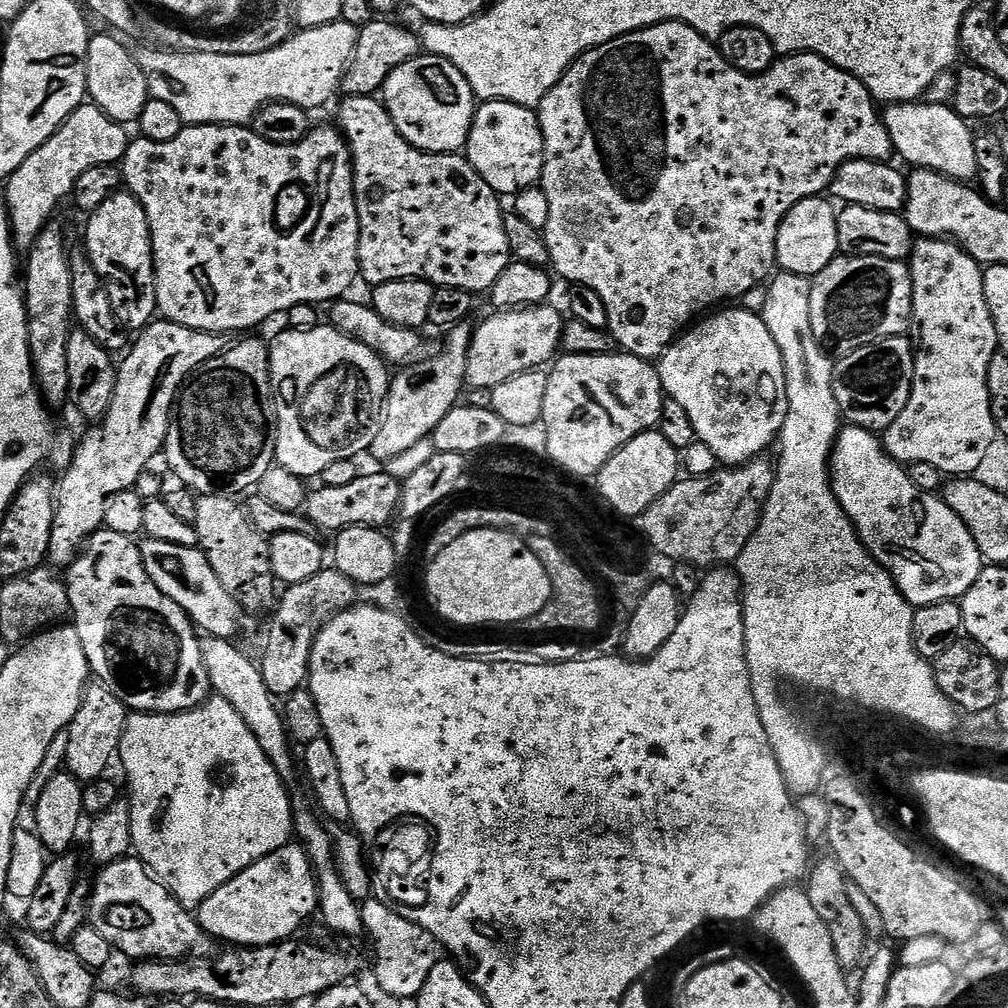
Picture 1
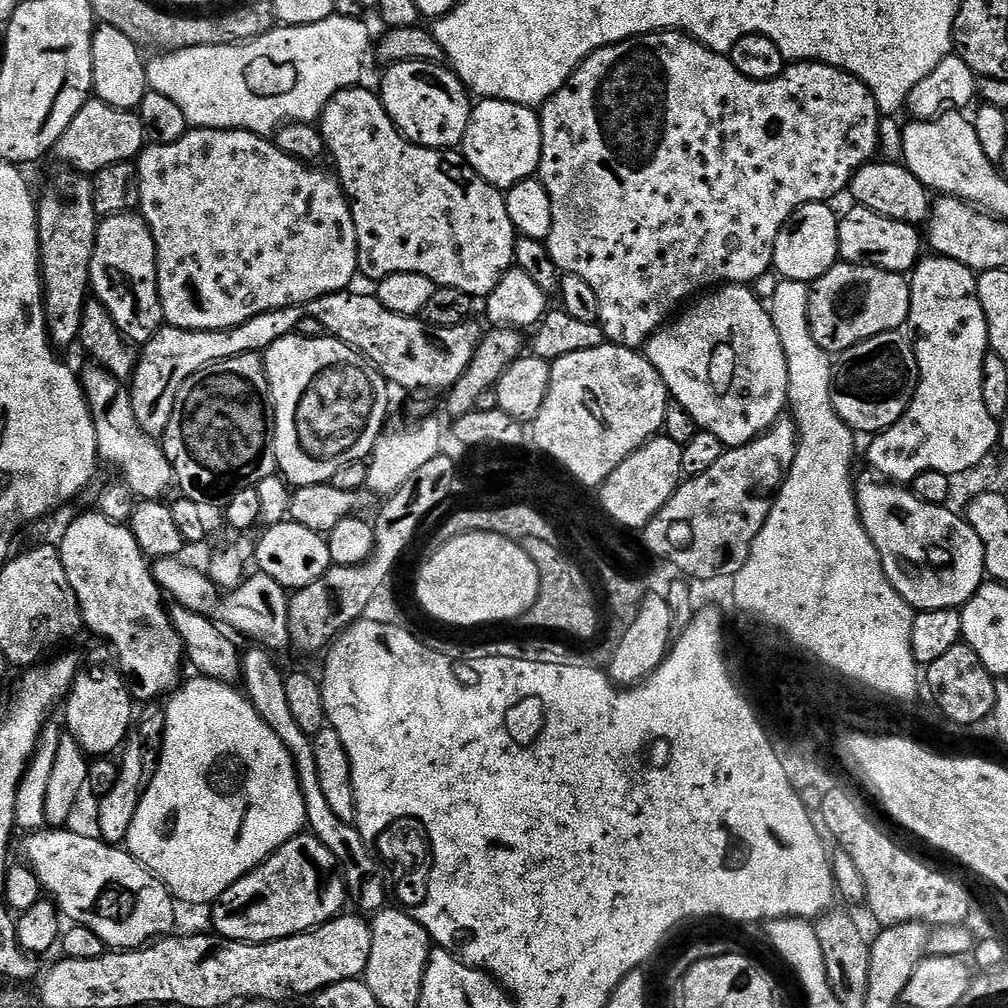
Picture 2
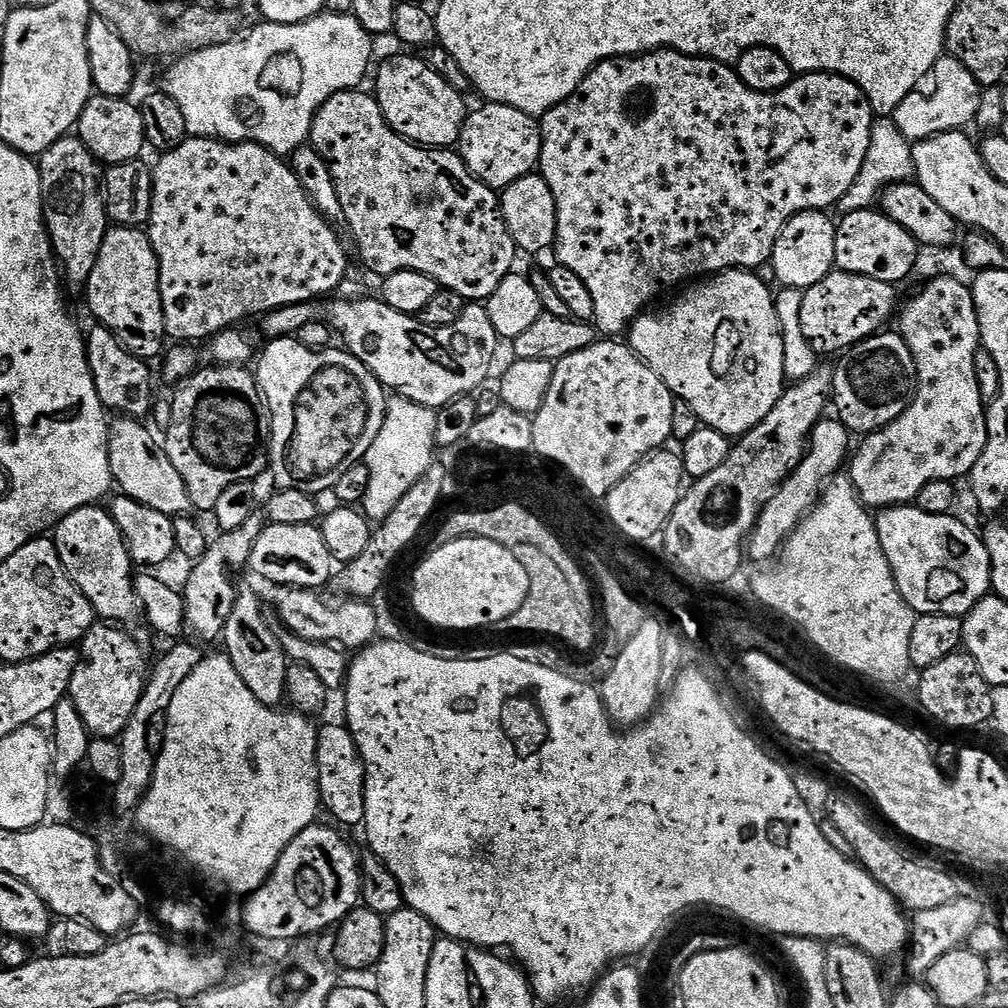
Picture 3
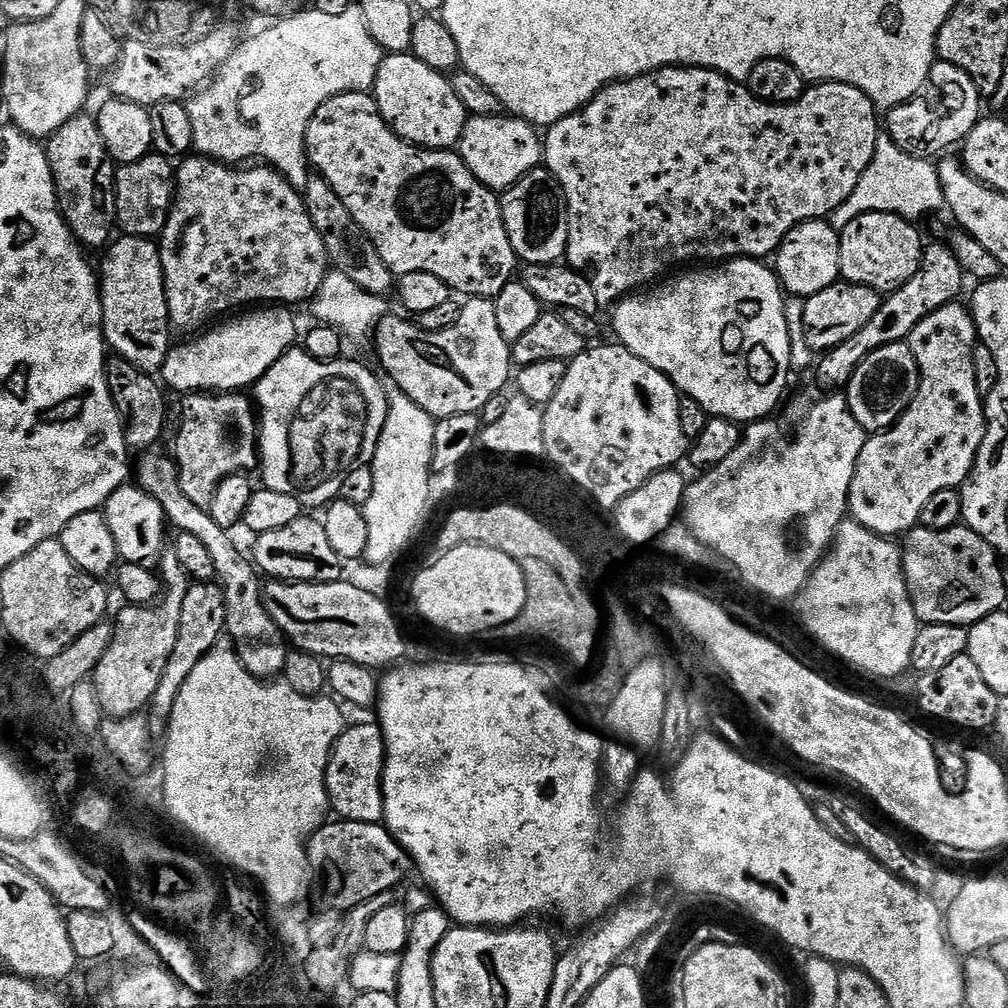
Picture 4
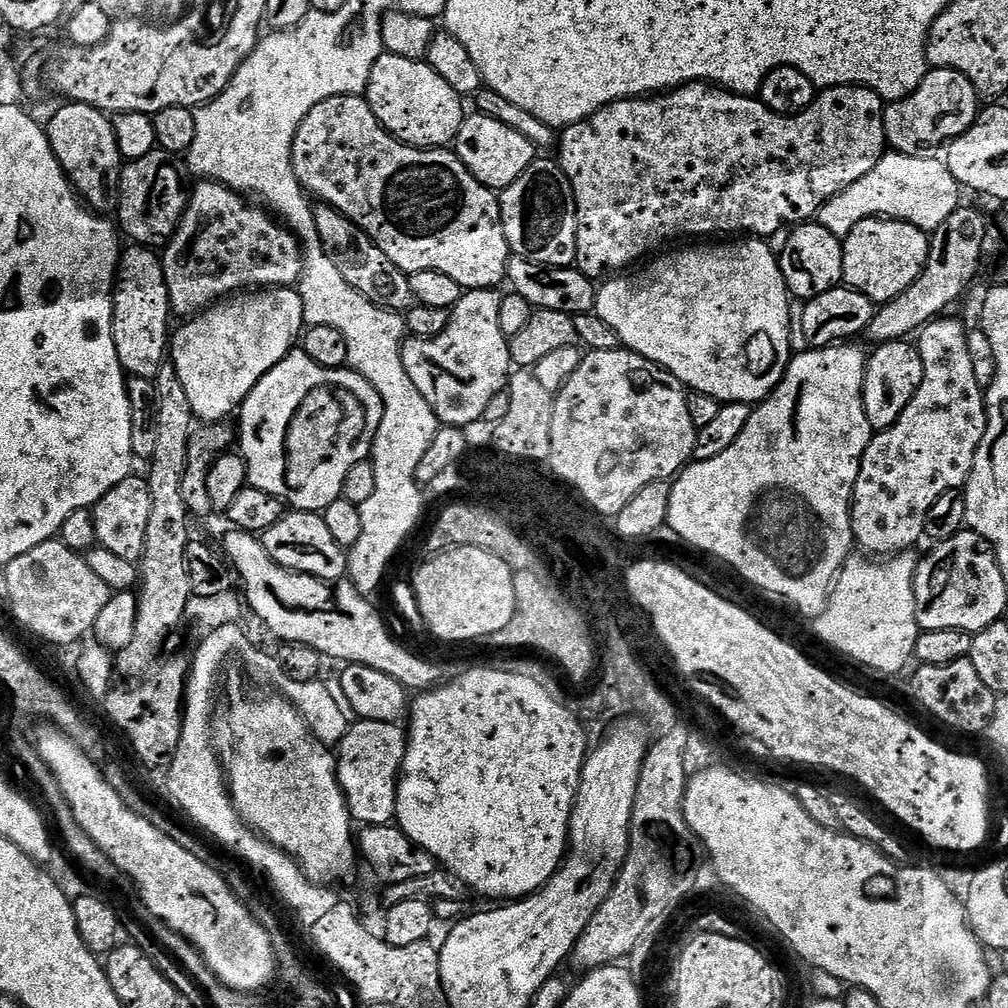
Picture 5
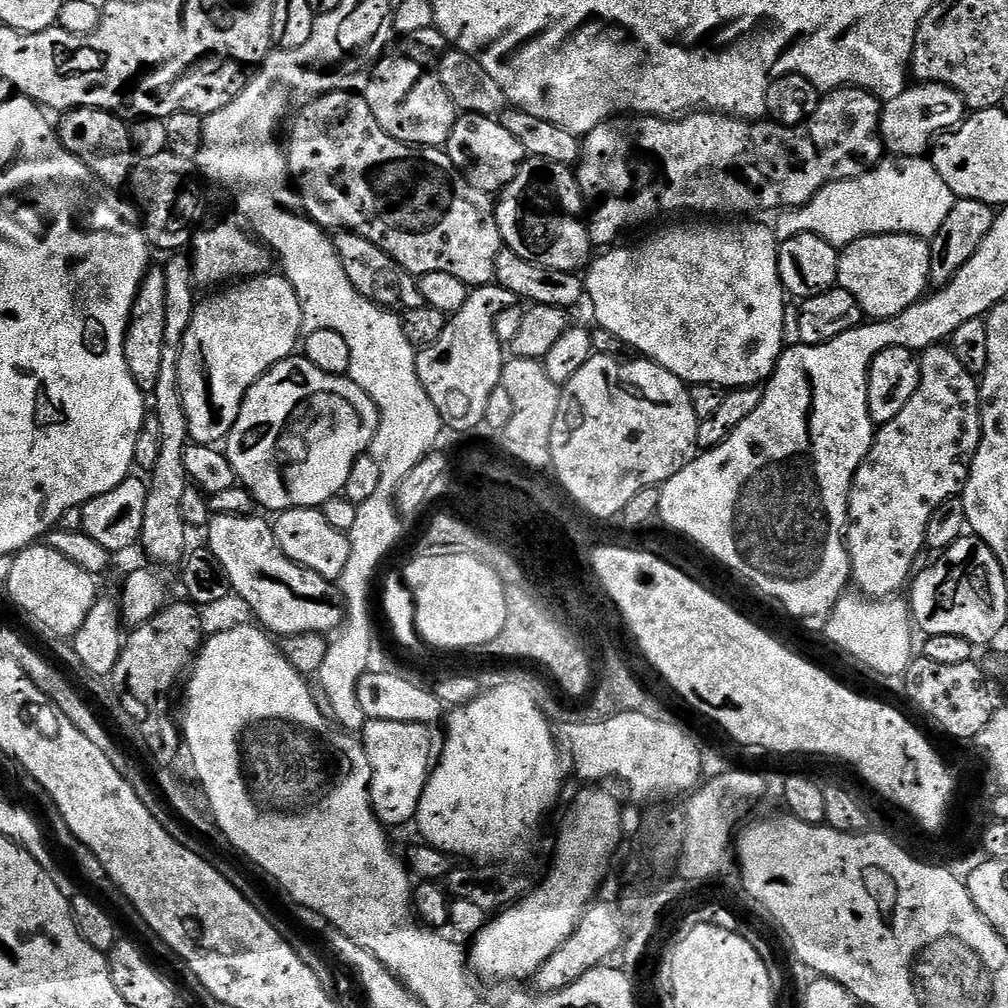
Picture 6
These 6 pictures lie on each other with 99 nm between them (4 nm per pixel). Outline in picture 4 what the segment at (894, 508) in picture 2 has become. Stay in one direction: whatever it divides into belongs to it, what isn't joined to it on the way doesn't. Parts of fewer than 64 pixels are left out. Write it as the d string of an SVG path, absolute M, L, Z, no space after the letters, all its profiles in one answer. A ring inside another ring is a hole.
M917 526L903 537L904 577L908 593L916 608L921 624L963 624L971 626L986 618L991 612L1001 611L1004 604L1004 576L1000 573L1001 561L996 549L991 548L978 534L966 527L926 528Z

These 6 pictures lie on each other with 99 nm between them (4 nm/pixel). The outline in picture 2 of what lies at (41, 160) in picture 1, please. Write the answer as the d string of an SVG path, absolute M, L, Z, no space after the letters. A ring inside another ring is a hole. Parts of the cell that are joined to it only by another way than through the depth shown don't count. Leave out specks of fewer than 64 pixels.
M89 98L70 126L66 126L66 133L52 152L60 161L68 163L65 165L69 169L94 174L106 166L135 161L145 147L143 122L135 111L115 108L98 98Z

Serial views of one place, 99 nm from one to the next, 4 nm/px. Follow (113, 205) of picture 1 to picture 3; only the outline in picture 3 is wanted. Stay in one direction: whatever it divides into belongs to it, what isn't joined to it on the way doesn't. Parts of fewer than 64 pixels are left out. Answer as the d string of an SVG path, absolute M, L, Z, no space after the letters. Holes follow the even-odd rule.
M109 227L102 250L98 250L98 262L94 262L94 274L88 279L87 292L88 304L96 320L118 336L131 355L152 362L156 355L159 357L165 351L158 258L147 235L138 234L135 228Z

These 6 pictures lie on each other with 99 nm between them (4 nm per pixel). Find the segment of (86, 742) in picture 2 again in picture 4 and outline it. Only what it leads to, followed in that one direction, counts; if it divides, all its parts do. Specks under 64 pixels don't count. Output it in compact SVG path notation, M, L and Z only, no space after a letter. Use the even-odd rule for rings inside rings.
M165 551L159 557L159 564L158 576L162 581L162 596L165 596L165 600L161 599L155 606L124 606L114 619L111 642L90 678L101 711L111 719L137 715L149 705L176 644L180 603L182 598L186 598L190 581L175 551Z

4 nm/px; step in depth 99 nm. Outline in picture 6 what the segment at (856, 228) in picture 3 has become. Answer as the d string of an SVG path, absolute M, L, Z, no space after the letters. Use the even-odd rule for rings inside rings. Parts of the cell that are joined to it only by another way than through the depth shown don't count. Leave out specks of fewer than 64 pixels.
M891 232L881 236L863 236L847 244L839 253L836 283L858 302L872 322L887 322L910 306L919 304L929 291L932 279L932 246L927 239Z

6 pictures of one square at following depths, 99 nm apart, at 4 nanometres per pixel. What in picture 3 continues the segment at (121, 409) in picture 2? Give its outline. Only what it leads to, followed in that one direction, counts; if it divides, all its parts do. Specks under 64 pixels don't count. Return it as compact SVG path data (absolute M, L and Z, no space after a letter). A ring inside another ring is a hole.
M116 418L108 429L110 470L115 487L121 493L170 517L187 516L193 511L192 499L182 482L182 474L174 470L174 462L166 454L163 443L152 437L146 423L139 419Z

